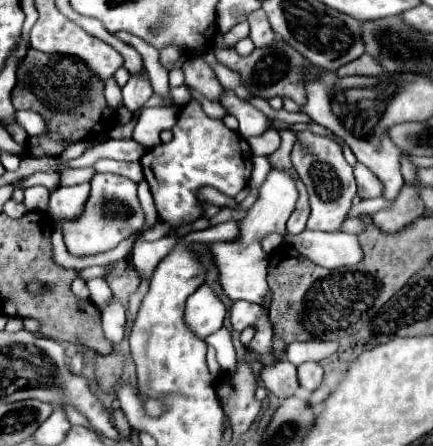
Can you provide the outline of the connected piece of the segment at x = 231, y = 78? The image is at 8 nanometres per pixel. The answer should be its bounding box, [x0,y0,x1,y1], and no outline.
[201,51,249,97]

